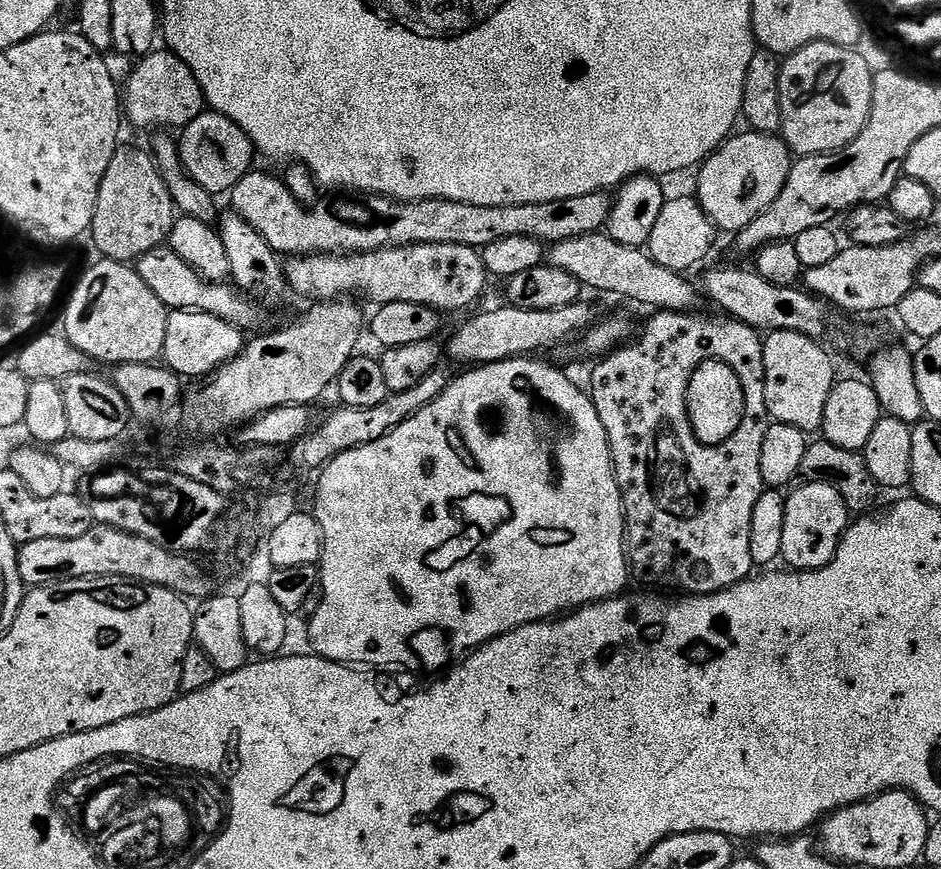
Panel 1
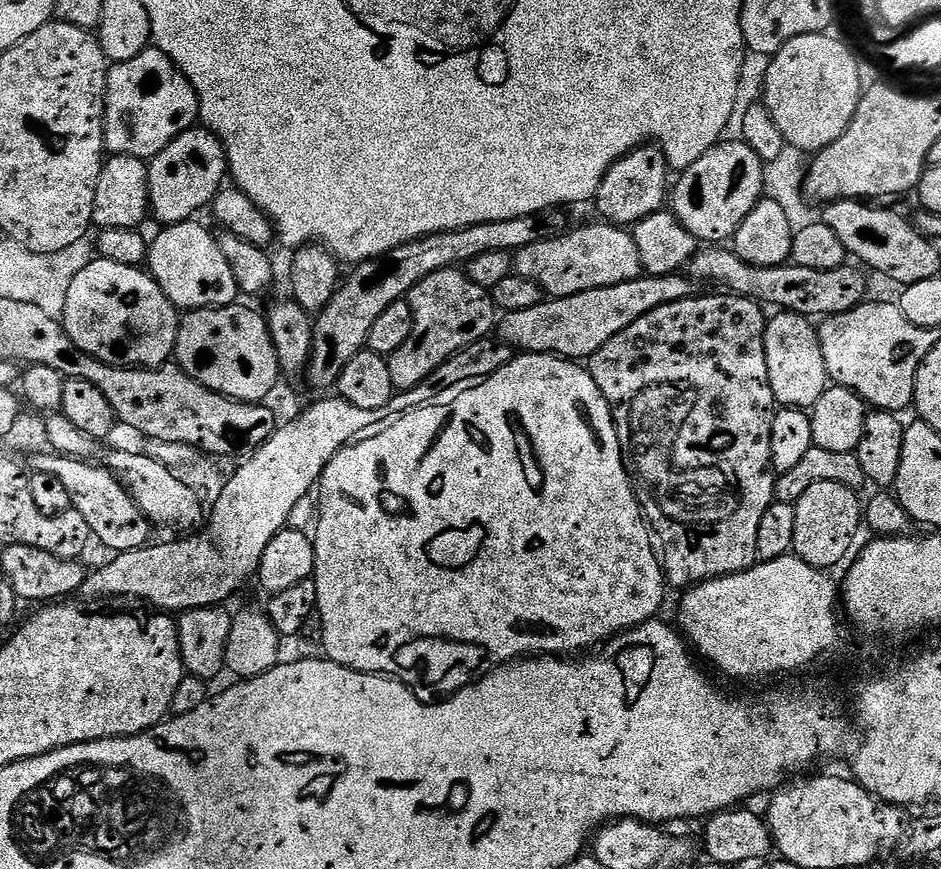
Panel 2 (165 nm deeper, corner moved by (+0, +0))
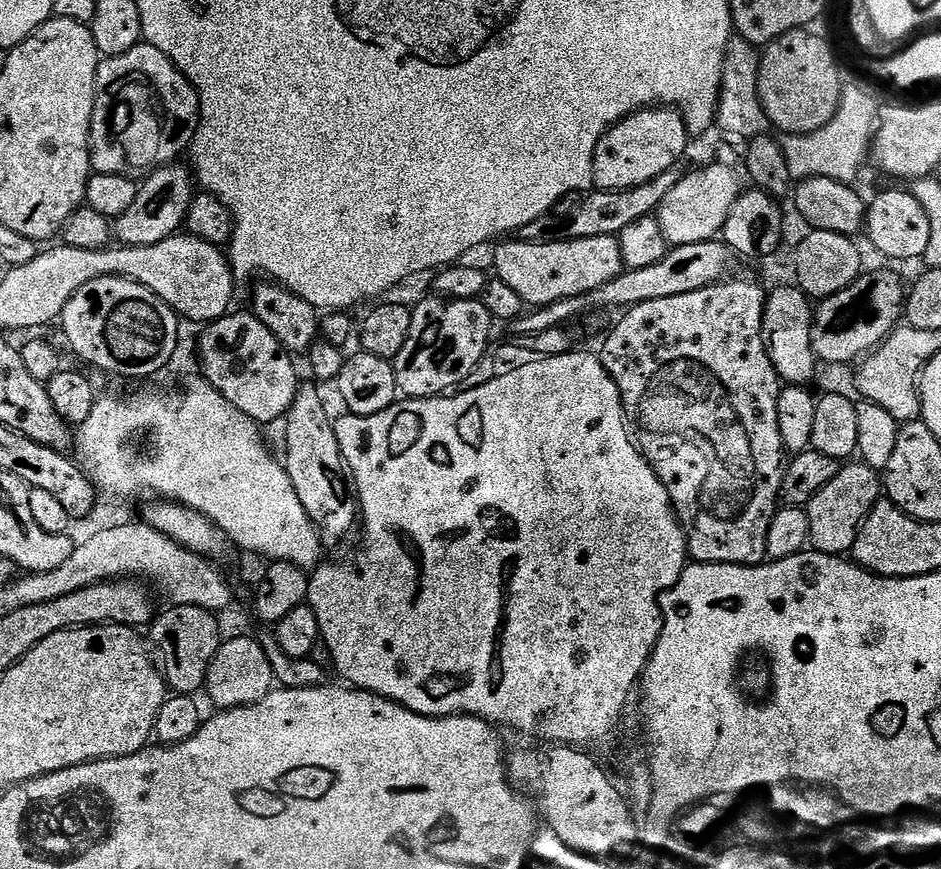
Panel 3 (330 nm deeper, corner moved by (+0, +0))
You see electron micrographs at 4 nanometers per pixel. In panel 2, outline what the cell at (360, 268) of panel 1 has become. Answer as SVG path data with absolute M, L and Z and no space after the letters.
M460 268L438 270L422 278L422 282L418 282L418 286L408 292L406 299L412 308L410 338L406 338L406 342L393 356L387 357L393 389L418 386L418 382L438 370L442 362L466 346L485 339L491 333L488 332L491 328L493 331L494 305L489 289L475 284L467 271Z

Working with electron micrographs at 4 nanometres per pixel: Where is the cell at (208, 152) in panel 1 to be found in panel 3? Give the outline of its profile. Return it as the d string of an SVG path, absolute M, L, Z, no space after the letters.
M180 166L157 168L145 179L148 180L145 184L137 187L134 206L114 221L114 236L121 245L154 246L168 236L177 235L185 227L194 195L194 176L187 167L176 167Z

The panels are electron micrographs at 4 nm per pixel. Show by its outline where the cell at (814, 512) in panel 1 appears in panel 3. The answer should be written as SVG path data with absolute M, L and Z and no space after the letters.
M848 462L841 467L840 472L808 505L806 511L810 518L811 547L827 556L844 556L851 553L854 542L860 533L864 520L876 507L882 496L882 476L877 469L863 462Z

